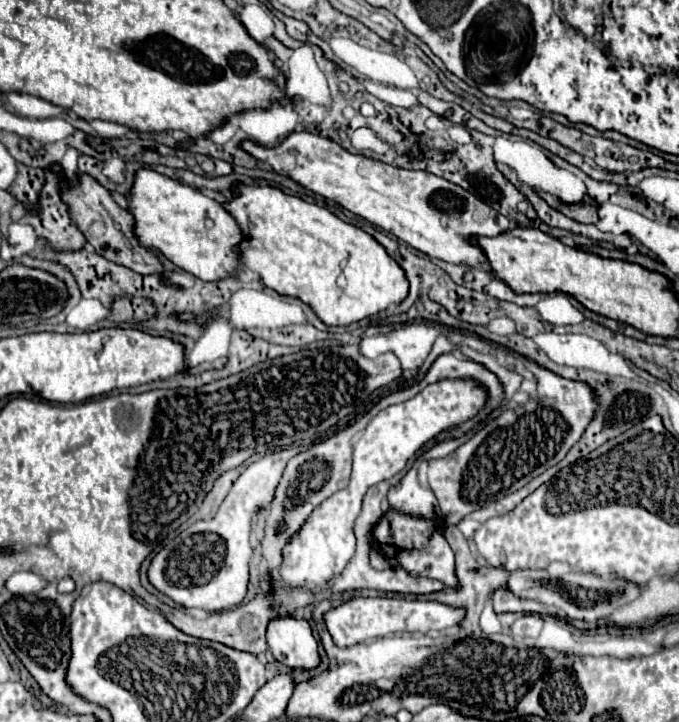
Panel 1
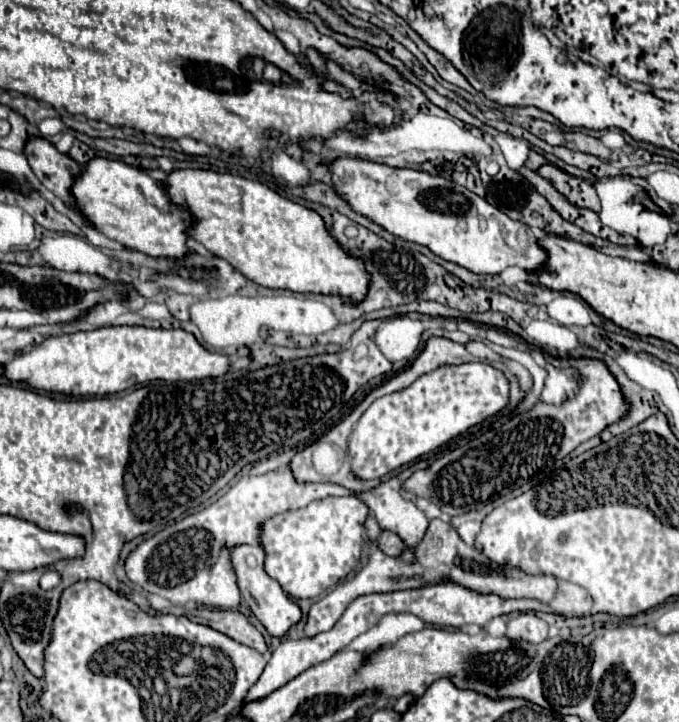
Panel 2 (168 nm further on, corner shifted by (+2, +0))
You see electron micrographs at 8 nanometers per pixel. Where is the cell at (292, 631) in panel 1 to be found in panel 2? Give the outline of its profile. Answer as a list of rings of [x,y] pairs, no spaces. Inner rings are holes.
[[[241,544],[235,546],[231,550],[231,566],[235,570],[237,576],[237,586],[241,590],[243,600],[249,604],[249,608],[253,610],[253,614],[261,620],[261,624],[267,628],[267,632],[271,636],[283,638],[287,636],[289,628],[293,628],[299,620],[301,620],[301,610],[299,606],[295,606],[285,592],[281,590],[281,586],[267,576],[267,572],[263,570],[263,560],[265,560],[265,552],[261,546],[249,546],[249,544]]]

